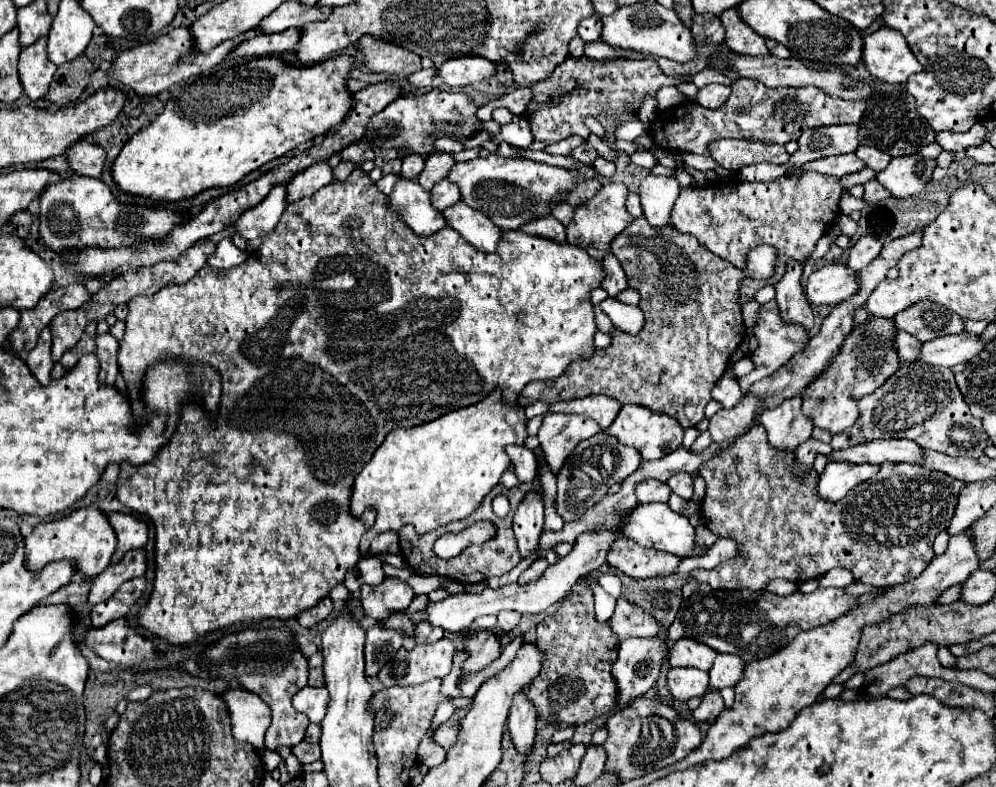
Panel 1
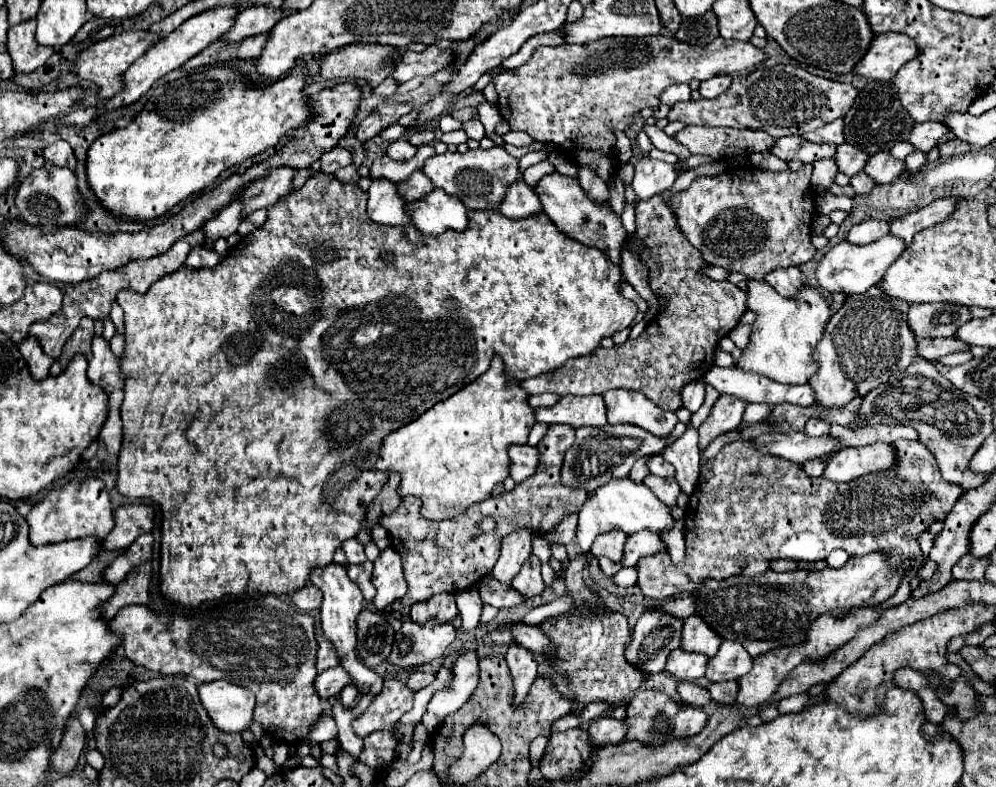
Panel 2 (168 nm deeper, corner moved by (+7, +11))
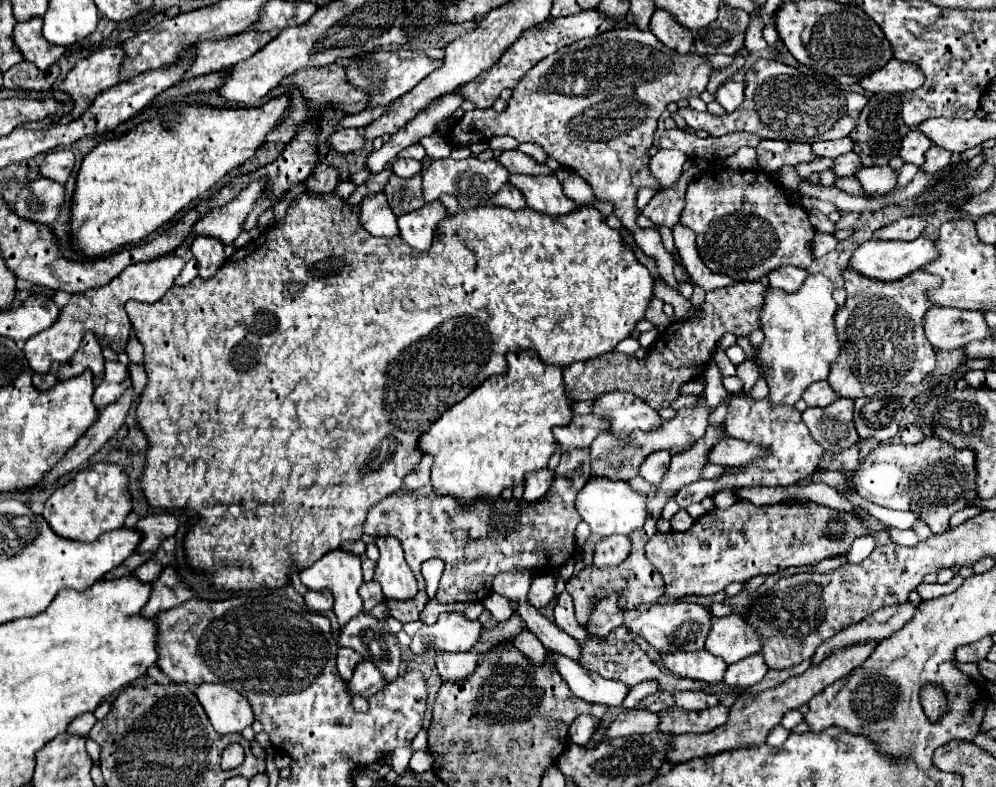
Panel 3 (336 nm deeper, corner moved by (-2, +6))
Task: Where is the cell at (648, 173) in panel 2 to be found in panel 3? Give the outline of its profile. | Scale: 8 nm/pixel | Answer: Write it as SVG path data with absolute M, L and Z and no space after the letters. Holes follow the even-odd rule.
M659 150L651 158L649 170L651 170L651 176L659 182L661 190L673 188L677 184L685 160L687 160L685 152L679 152L679 150Z

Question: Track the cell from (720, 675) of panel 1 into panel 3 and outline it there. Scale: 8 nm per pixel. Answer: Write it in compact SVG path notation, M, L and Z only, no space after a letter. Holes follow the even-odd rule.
M759 654L747 656L747 658L727 666L723 684L727 684L727 686L753 686L763 680L767 670L769 668L765 666L765 662L761 660Z

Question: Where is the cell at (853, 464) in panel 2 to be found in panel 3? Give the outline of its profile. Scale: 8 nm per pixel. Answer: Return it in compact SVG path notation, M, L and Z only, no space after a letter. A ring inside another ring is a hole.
M933 436L913 446L879 444L853 472L853 486L857 494L871 500L873 504L921 514L931 530L941 534L949 528L949 516L977 498L973 452L957 452Z

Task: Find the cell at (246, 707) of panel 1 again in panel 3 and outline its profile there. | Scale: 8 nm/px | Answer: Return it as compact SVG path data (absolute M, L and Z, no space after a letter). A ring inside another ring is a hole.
M201 684L197 686L195 694L207 712L209 722L221 734L241 732L255 720L249 700L229 686Z

